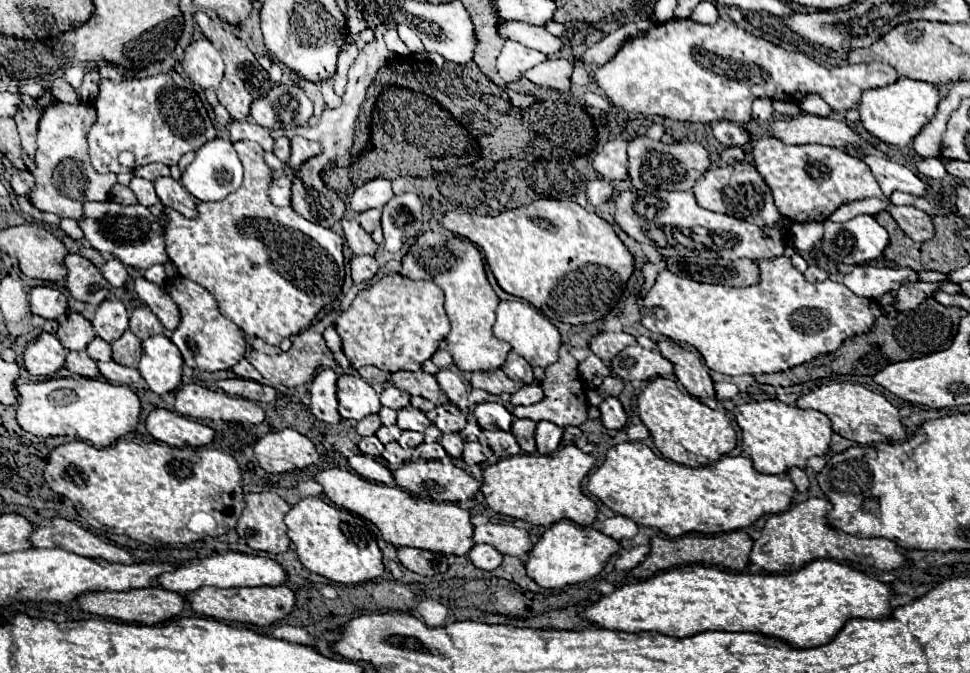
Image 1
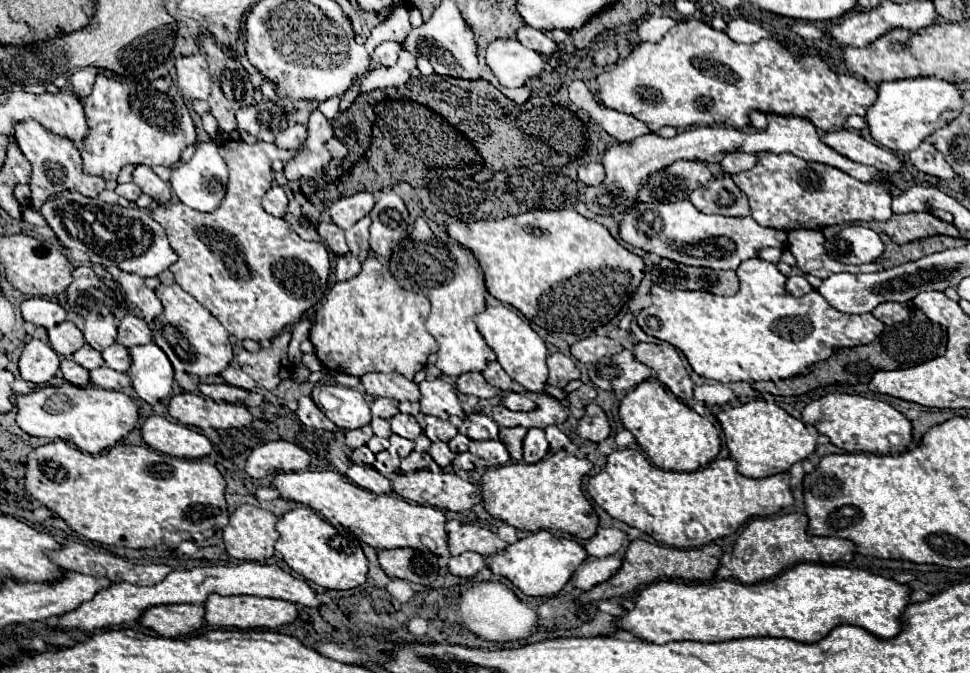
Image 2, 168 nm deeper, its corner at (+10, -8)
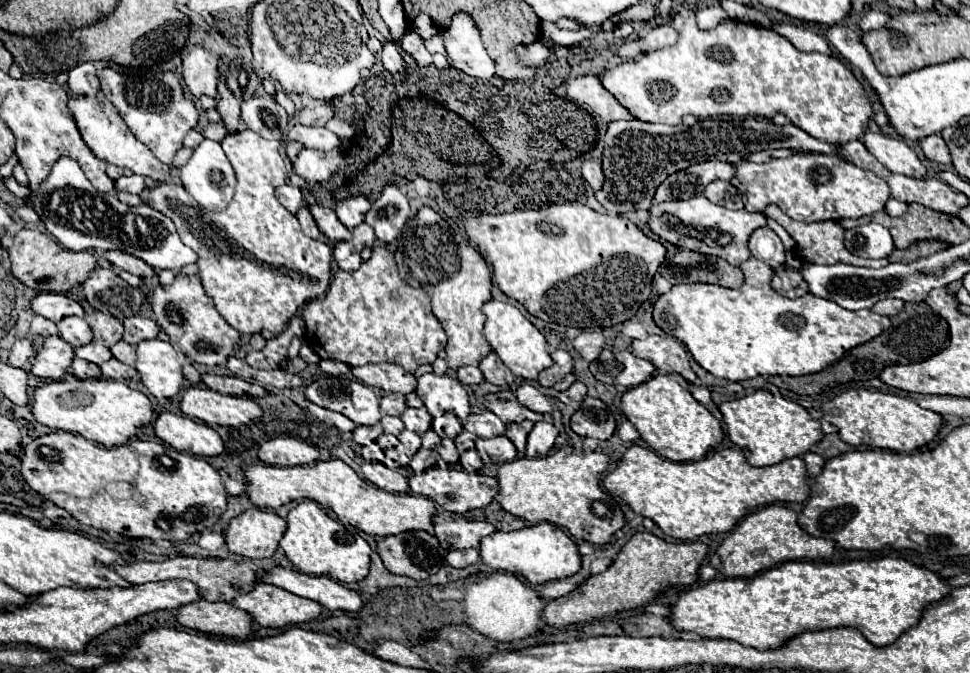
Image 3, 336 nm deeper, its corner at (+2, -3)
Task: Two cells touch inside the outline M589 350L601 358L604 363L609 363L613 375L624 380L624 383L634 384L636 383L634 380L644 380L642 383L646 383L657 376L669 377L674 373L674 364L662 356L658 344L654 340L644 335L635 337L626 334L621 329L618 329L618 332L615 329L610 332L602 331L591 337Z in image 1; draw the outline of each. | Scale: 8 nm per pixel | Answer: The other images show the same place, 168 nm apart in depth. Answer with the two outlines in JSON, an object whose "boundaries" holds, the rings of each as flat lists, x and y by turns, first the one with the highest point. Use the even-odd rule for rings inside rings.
{"boundaries":[[[612,329,610,332,602,331,591,337,589,350,601,358,604,363,609,363,617,353,625,350,626,347,636,345,637,337,626,334,623,330]],[[647,336,637,337,636,345,626,347,609,362,613,375,618,376,624,383,636,383,634,380,644,380,657,376,673,376,674,364,664,358,658,344]]]}

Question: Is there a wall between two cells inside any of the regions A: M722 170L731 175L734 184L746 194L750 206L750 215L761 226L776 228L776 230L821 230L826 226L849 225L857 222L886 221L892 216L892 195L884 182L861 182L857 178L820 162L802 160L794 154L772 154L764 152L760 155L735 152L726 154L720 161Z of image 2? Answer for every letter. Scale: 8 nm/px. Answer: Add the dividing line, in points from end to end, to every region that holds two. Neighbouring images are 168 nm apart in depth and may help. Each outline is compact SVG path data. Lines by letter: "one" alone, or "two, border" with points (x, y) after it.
A: two, border (758, 155), (757, 161), (750, 169), (745, 169), (731, 175)

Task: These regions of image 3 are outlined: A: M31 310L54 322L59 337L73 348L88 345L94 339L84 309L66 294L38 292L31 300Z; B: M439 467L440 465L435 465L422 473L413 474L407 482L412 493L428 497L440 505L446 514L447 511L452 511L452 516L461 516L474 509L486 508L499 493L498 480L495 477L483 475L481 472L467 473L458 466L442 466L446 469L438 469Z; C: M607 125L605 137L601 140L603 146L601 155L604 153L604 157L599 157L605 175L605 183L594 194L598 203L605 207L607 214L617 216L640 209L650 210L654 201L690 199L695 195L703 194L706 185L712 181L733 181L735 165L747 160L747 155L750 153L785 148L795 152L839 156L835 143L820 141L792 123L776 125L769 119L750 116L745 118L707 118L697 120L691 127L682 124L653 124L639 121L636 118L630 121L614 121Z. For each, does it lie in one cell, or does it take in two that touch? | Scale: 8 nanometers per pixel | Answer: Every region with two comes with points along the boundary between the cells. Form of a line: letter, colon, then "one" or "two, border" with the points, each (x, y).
A: two, border (85, 318), (69, 315), (63, 316), (54, 323)
B: one
C: two, border (734, 166), (717, 159), (692, 163), (670, 174), (655, 189), (654, 200)

